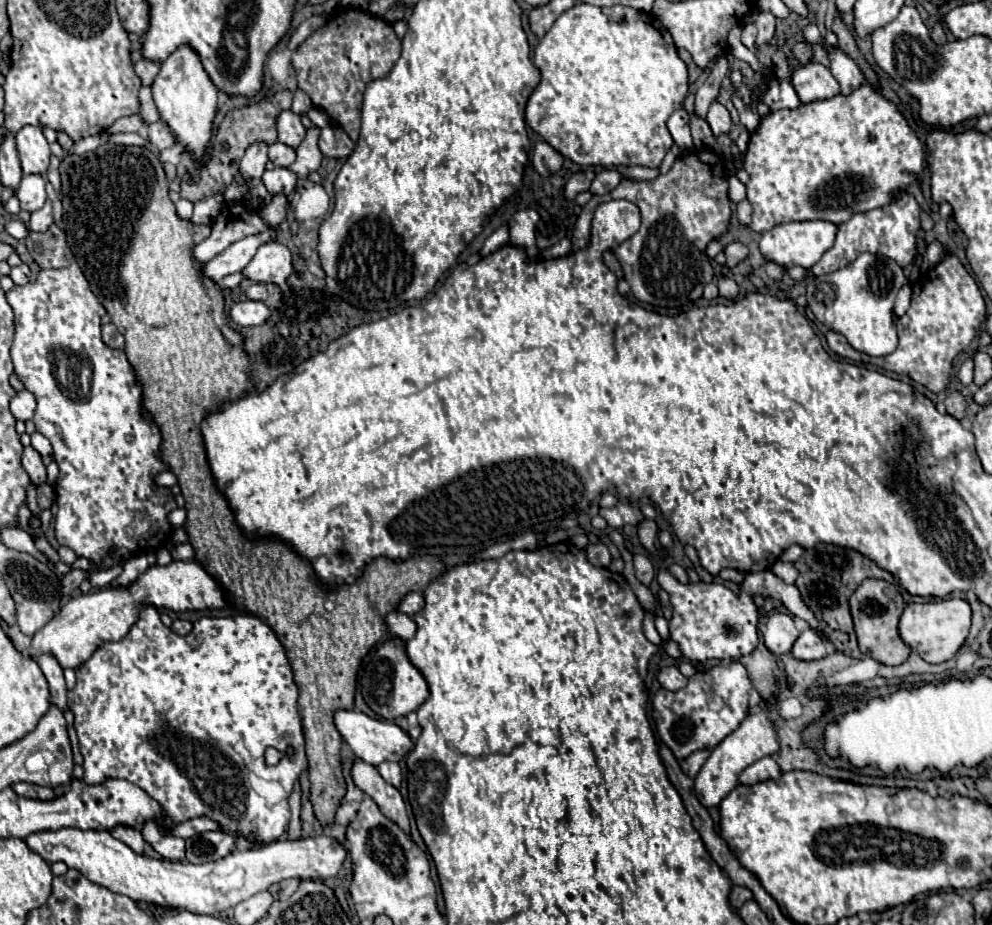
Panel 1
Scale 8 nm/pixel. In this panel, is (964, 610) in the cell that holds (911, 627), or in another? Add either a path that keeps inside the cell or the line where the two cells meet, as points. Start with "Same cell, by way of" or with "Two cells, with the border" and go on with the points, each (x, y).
Same cell, by way of (927, 635)

